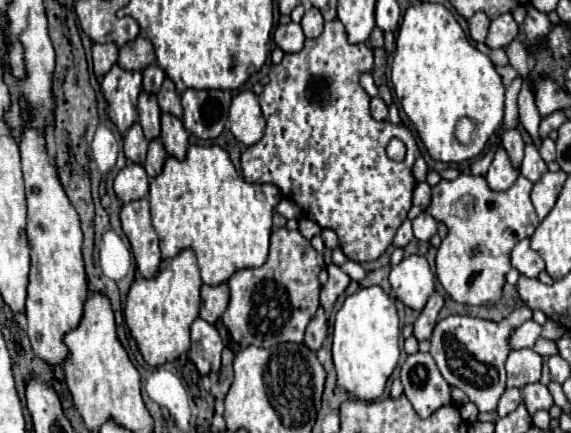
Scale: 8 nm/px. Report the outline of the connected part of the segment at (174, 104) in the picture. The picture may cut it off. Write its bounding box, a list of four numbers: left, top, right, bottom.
[158,79,182,117]

